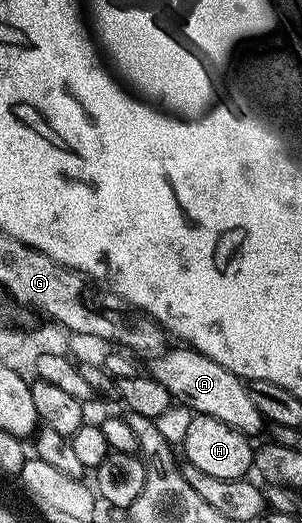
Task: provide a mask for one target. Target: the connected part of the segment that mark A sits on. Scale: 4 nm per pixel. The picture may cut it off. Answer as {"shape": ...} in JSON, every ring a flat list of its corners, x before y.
{"shape":[[176,346,178,348,167,349,161,356,155,356,149,361,149,375,157,379,168,390,168,394,175,401,178,400,186,408,191,408,191,413,200,416,211,416,236,430,245,432,247,436,254,438,264,421,260,410,248,398,248,390,241,376,232,374,220,366,220,362,212,362,204,354,188,346]]}

